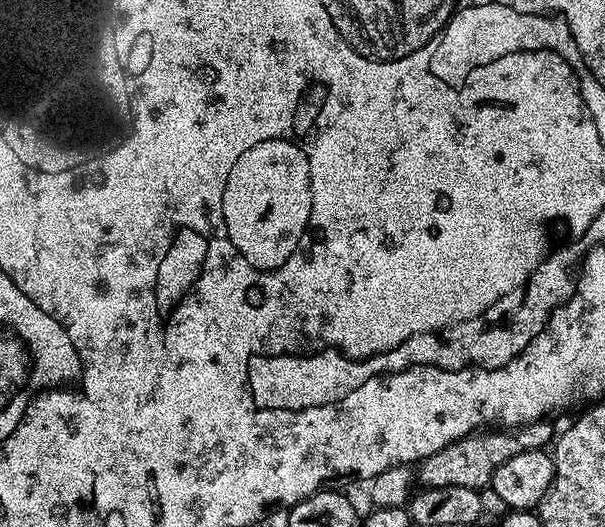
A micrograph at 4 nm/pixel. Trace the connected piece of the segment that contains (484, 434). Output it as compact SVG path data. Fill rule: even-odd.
M545 419L522 424L514 430L481 429L451 445L443 445L439 453L431 453L431 457L420 460L421 472L416 472L415 479L422 488L447 489L447 485L463 485L463 489L481 491L492 482L495 469L504 461L509 461L518 453L544 450L554 437L555 430Z

